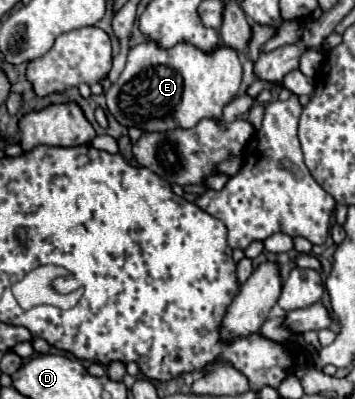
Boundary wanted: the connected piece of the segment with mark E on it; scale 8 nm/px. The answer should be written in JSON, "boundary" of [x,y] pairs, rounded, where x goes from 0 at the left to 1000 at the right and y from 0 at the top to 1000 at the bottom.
{"boundary":[[[406,103],[366,123],[349,178],[332,203],[299,228],[299,263],[310,288],[355,318],[394,318],[400,328],[473,328],[490,318],[546,318],[575,293],[620,293],[625,268],[654,253],[682,208],[682,153],[665,123],[614,113],[592,133],[535,108],[496,108],[479,123],[451,118],[439,103]]]}

